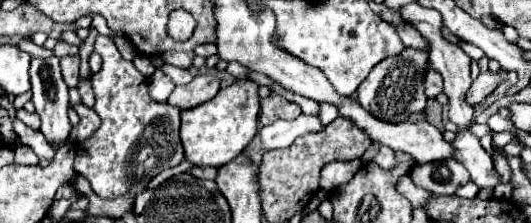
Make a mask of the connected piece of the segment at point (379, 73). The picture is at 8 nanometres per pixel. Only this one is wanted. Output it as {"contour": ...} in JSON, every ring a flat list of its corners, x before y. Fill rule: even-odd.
{"contour":[[407,47,401,55,389,57,367,75,367,79,357,89,357,101,377,119,387,123,407,121,411,113,419,113,425,109,425,89,423,89,423,73,427,69,427,53]]}

